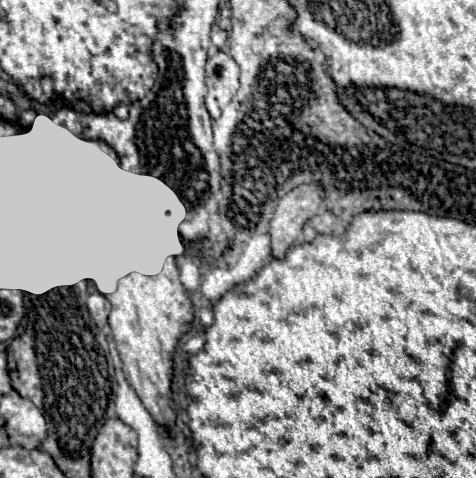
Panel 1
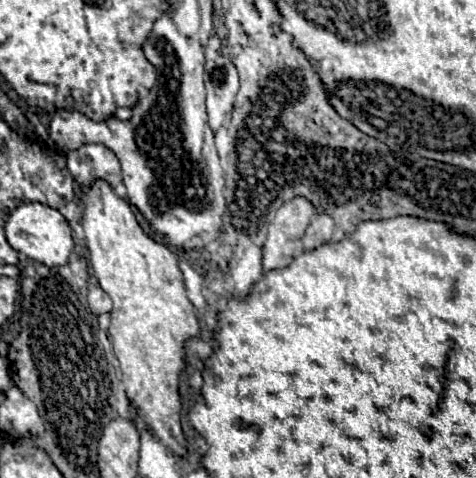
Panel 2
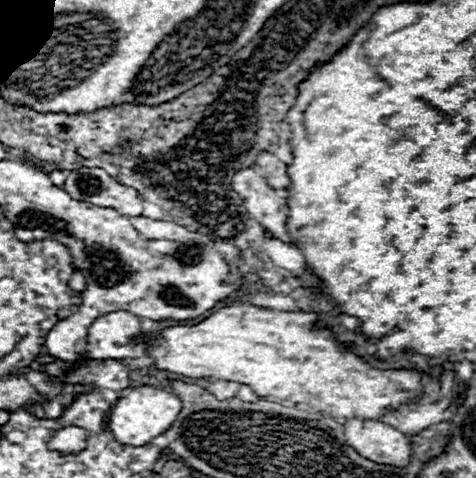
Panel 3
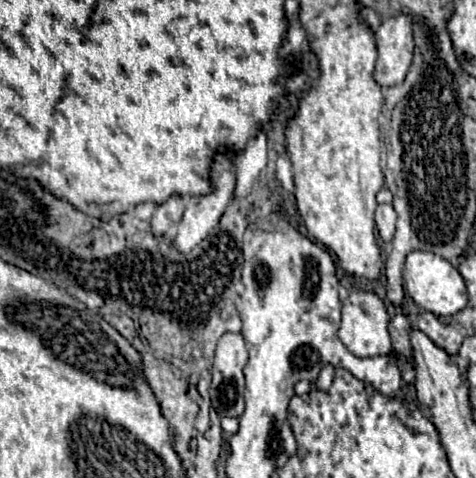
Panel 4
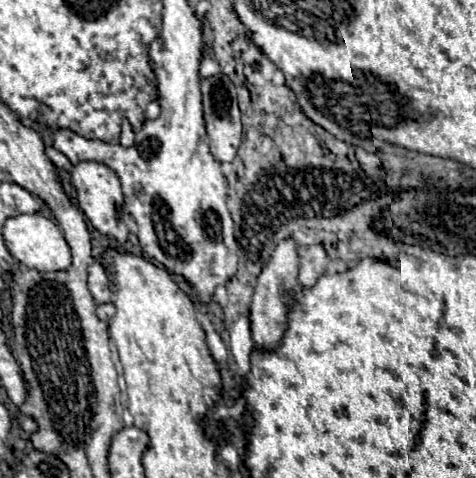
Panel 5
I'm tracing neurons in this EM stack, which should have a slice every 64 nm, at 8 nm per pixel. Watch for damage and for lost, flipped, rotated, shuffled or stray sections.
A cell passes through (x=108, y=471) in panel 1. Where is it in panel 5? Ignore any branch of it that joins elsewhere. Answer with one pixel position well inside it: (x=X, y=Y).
(x=127, y=467)

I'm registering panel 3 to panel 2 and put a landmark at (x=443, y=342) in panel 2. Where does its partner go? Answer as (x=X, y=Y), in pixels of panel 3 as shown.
(x=423, y=103)

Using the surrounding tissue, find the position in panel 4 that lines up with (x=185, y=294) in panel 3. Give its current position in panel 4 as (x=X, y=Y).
(x=305, y=276)

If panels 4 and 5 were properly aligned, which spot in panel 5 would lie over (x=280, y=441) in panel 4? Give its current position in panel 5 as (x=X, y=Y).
(x=159, y=58)

